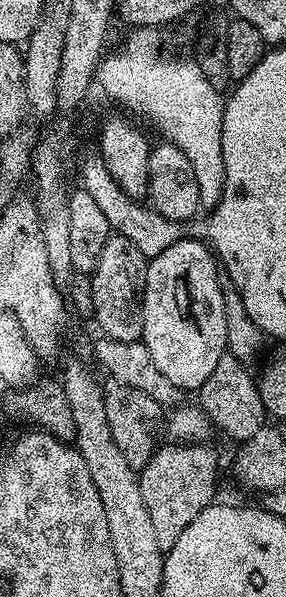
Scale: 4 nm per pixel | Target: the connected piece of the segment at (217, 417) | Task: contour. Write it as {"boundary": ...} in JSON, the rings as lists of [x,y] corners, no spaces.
{"boundary":[[[224,355],[220,362],[216,362],[216,370],[212,370],[208,382],[204,382],[204,386],[196,392],[197,403],[205,410],[211,425],[217,431],[219,428],[224,435],[231,436],[235,442],[252,438],[252,434],[258,433],[268,424],[268,415],[260,398],[257,379],[252,372],[250,376],[246,368],[249,367],[235,356]]]}

